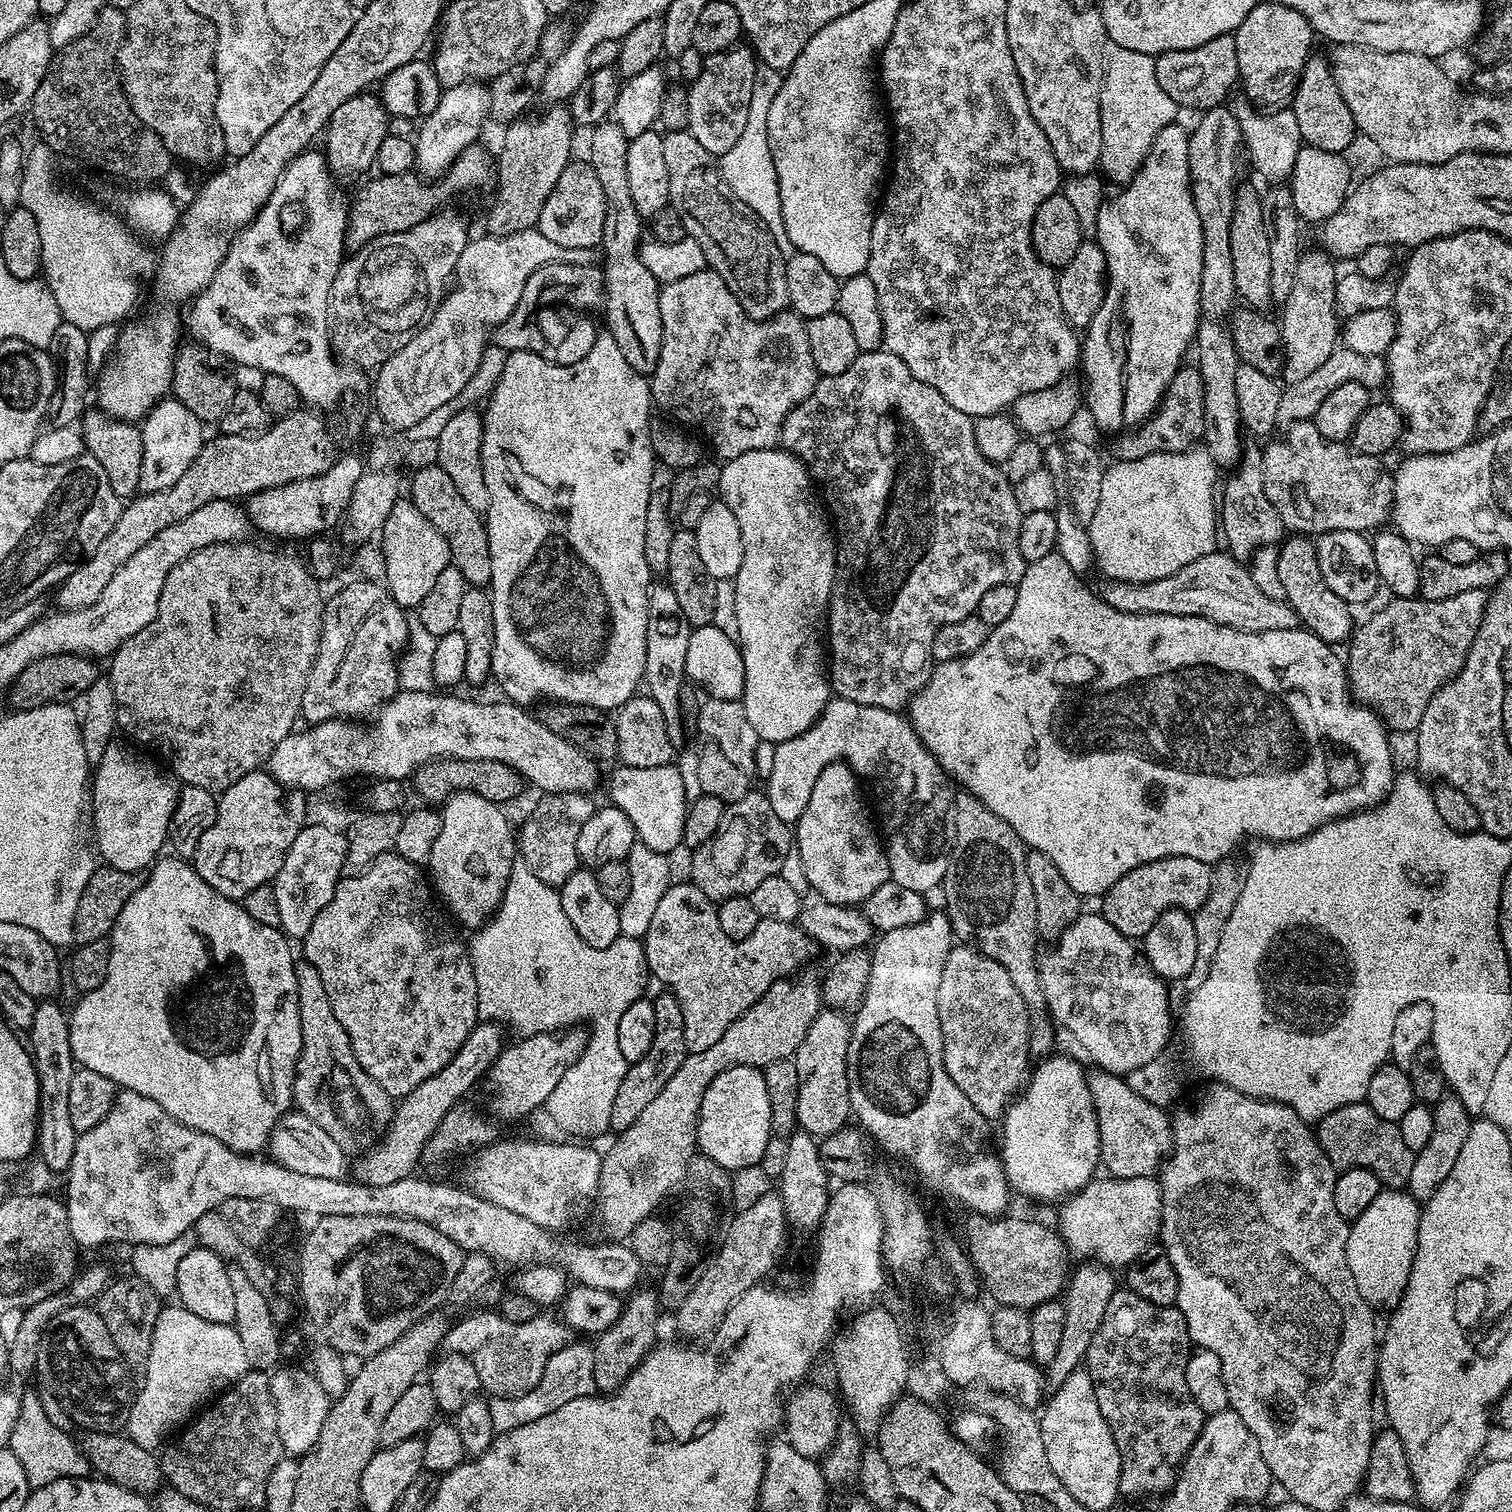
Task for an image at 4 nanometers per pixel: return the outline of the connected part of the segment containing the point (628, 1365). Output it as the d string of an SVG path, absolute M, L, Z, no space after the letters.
M636 1290L623 1301L621 1316L614 1326L610 1326L605 1332L595 1337L591 1345L594 1356L594 1382L596 1392L607 1394L617 1392L618 1389L630 1378L630 1374L641 1364L648 1353L657 1347L656 1319L662 1315L662 1309L658 1303L655 1291L642 1292Z

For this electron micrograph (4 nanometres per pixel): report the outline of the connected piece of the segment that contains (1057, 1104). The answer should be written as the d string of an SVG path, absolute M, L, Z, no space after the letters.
M1049 1055L1041 1059L1040 1064L1027 1077L1026 1087L1022 1094L1017 1095L1008 1105L1003 1117L1004 1149L999 1149L998 1155L1004 1165L1004 1173L1013 1193L1021 1192L1032 1200L1056 1200L1065 1198L1085 1188L1089 1180L1097 1175L1096 1168L1101 1163L1100 1135L1094 1102L1090 1098L1090 1086L1083 1068L1076 1060L1068 1056Z

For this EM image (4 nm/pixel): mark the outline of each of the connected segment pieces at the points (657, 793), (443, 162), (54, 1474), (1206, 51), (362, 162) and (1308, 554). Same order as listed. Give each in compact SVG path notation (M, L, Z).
M663 764L662 766L652 766L652 767L626 767L624 765L617 765L609 778L607 775L606 784L608 780L608 794L610 796L609 801L616 807L618 807L626 816L628 816L633 828L635 830L635 835L637 839L644 845L649 846L650 850L654 850L655 853L662 853L664 855L672 854L676 848L680 848L684 839L684 828L685 828L685 814L687 812L688 799L685 794L684 781L682 780L682 775L680 774L677 765Z
M471 80L445 89L438 106L430 115L423 117L417 129L415 171L425 179L439 179L470 145L479 141L479 134L489 119L492 109L491 89L484 83Z
M35 1391L20 1396L18 1422L14 1422L14 1430L8 1439L8 1447L22 1462L22 1470L26 1470L26 1482L29 1489L35 1490L50 1482L58 1482L62 1478L87 1476L90 1472L88 1458L79 1443L76 1444L52 1421L53 1417L42 1408L42 1402Z
M1232 34L1210 38L1210 42L1202 42L1202 46L1161 52L1155 57L1155 62L1158 82L1162 89L1177 105L1184 108L1186 106L1207 110L1223 105L1233 91L1231 88L1235 84L1237 87L1240 80L1236 37Z
M361 94L343 102L327 124L322 136L322 151L333 177L360 176L368 167L371 169L378 158L378 146L382 146L382 138L389 136L388 112L380 103L379 95L370 95Z
M1292 534L1279 545L1279 549L1278 574L1282 577L1284 600L1296 612L1297 621L1327 644L1343 645L1354 631L1352 616L1348 613L1351 612L1350 605L1326 586L1326 578L1322 578L1322 570L1318 566L1315 543L1307 535Z

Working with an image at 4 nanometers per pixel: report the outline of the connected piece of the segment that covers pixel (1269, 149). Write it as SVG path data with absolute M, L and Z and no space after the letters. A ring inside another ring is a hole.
M1236 95L1231 97L1230 107L1240 127L1240 139L1247 159L1248 156L1252 159L1253 166L1270 180L1268 182L1287 181L1294 170L1294 162L1298 162L1298 154L1302 147L1298 118L1294 118L1291 107L1281 106L1275 110L1258 110L1247 96Z

